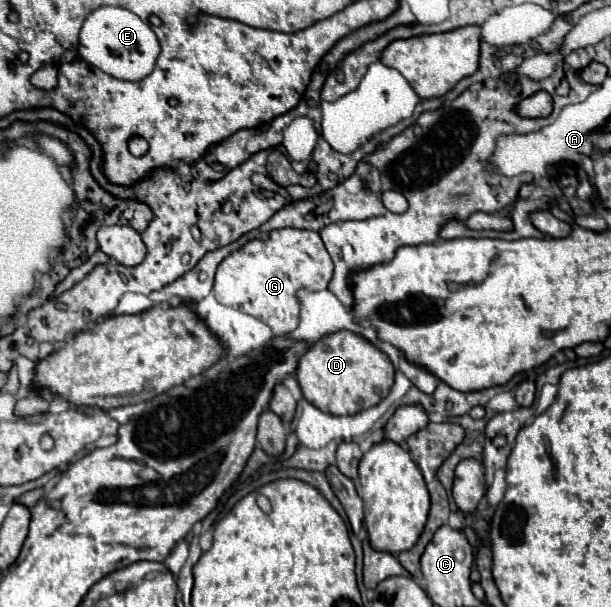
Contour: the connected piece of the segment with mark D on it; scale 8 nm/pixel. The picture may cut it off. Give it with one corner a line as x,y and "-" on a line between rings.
341,330
317,340
311,350
299,360
297,382
309,404
315,404
321,412
331,412
333,416
351,416
361,410
377,406
387,398
393,386
395,368
389,358
363,338

